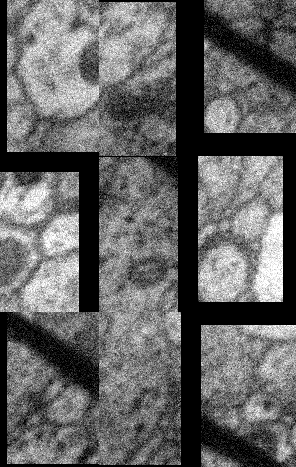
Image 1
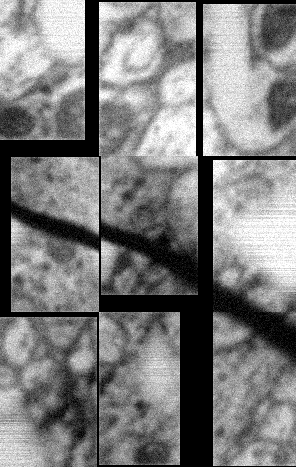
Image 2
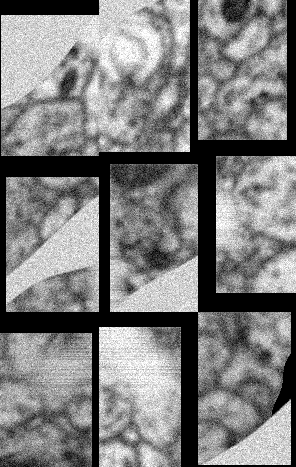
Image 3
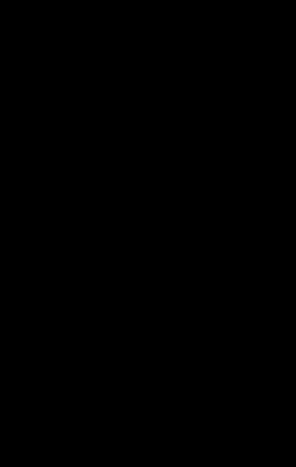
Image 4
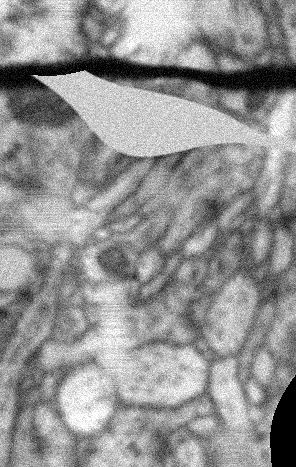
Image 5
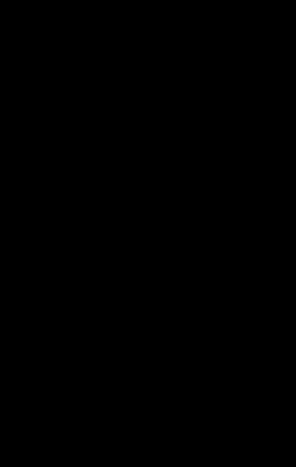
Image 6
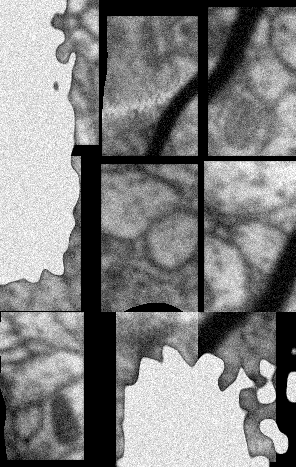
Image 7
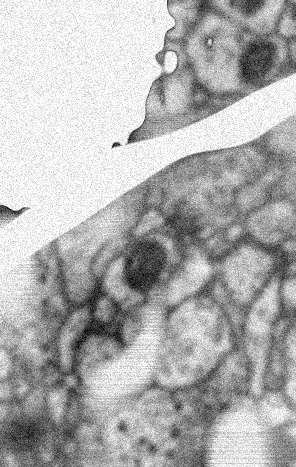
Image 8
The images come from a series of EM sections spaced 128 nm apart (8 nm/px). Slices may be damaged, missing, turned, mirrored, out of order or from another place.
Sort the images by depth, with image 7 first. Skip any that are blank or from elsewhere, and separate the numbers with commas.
7, 3, 5, 8, 2, 1

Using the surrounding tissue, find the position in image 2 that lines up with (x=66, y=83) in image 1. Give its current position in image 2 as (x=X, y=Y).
(x=255, y=111)

